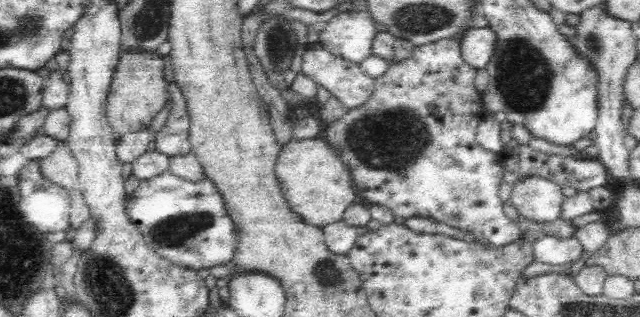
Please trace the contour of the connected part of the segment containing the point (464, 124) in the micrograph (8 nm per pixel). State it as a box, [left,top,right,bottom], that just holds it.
[323,39,521,248]

